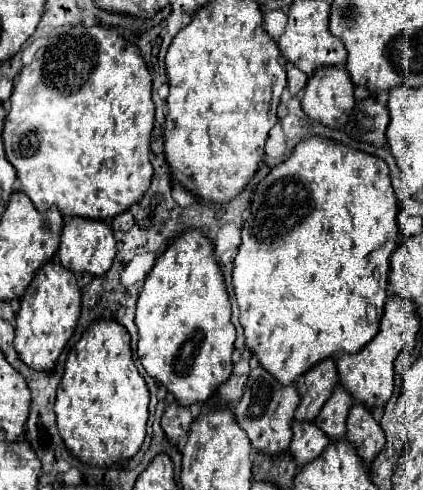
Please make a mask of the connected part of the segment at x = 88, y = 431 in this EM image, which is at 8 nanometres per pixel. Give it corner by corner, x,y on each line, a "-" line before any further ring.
111,319
95,321
69,353
65,363
65,373
55,397
57,427
61,431
65,447
73,457
95,467
113,467
121,461
135,457
145,439
145,425
149,417
147,405
149,405
149,391
131,359
129,333
117,321
115,323

